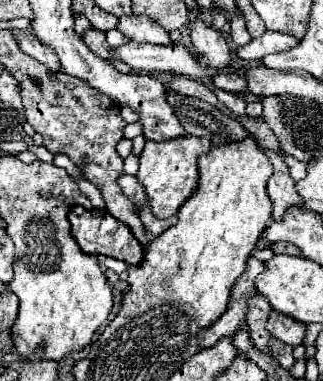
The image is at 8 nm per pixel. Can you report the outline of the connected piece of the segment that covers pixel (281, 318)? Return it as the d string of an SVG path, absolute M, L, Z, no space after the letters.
M272 311L270 313L270 321L266 323L266 329L272 333L272 337L280 339L282 343L286 345L302 345L304 341L304 335L306 335L306 325L304 323L298 323L282 313L276 313Z

